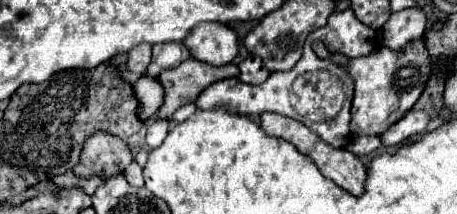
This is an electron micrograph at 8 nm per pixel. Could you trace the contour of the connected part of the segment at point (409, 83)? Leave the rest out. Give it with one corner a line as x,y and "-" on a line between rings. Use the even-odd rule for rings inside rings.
423,39
411,41
401,51
391,51
387,47
379,47
365,57
348,59
345,55
330,52
324,43
316,41
313,50
320,58
330,58
343,66
355,83
355,95
351,105
351,135
381,135
395,121
399,121
419,99
425,83
431,75
431,61
425,49

